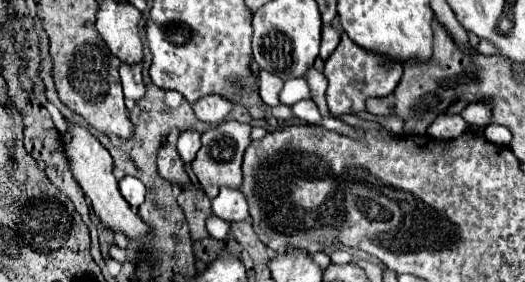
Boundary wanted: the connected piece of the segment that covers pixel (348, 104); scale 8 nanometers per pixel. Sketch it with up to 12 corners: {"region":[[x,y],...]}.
{"region":[[345,33],[325,61],[335,117],[395,91],[403,67]]}

